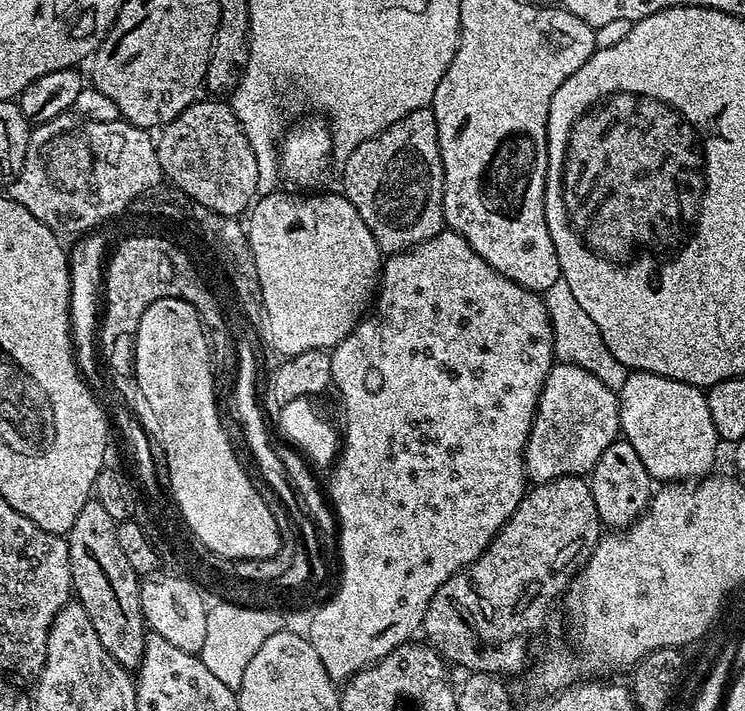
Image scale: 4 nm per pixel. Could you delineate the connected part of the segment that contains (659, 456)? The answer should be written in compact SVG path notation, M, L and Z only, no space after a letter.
M629 371L626 382L618 389L620 402L620 430L623 439L634 446L642 466L656 482L692 482L713 471L716 464L718 437L714 430L714 418L710 418L708 397L699 388L674 378L666 378L649 372Z

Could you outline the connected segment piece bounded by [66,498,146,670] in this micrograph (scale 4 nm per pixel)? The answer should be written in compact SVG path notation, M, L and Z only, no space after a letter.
M89 498L86 506L78 510L74 526L66 534L70 554L70 574L75 599L90 614L90 623L98 633L102 646L110 650L114 662L124 668L135 670L142 662L142 650L146 625L140 601L141 577L136 575L134 566L122 554L118 543L117 520L110 518L102 502Z

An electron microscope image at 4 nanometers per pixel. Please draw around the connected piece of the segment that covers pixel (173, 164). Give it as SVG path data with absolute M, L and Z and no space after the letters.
M220 98L204 99L197 99L178 118L163 125L156 140L157 154L164 173L179 180L185 197L193 205L236 218L239 212L247 213L257 199L258 158L250 150L250 142L231 103L224 101L223 104Z

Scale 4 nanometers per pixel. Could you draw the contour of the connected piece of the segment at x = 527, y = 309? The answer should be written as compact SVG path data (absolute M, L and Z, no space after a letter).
M445 230L426 242L407 248L405 252L391 253L383 261L373 308L342 342L331 349L329 356L332 381L342 396L346 424L342 451L330 480L330 492L328 490L338 524L340 520L340 589L313 614L306 635L314 650L318 650L318 658L322 658L322 666L326 666L326 674L330 674L332 681L347 682L353 674L377 664L398 646L409 643L415 632L417 635L421 631L430 598L434 598L436 591L455 572L463 572L469 564L473 564L488 549L510 514L518 510L526 495L524 447L532 429L532 420L536 417L536 403L540 400L544 379L556 360L556 351L550 314L544 305L543 295L518 286L518 282L506 278L494 270L494 266L487 264L468 245L466 238Z

